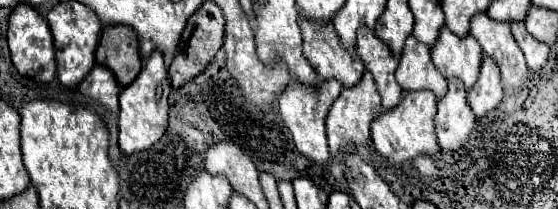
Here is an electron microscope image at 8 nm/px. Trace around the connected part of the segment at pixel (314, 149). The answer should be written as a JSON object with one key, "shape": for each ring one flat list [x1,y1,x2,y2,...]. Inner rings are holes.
{"shape":[[337,80,319,84,317,88,309,88,309,86,293,82,287,88,287,92,283,92,283,96,279,98,279,114,285,122,285,126,289,128,297,150,303,156,307,156,309,160,313,160,315,164,327,164,329,162,329,148,327,148,327,136,325,136,325,118,327,118,327,112,333,106,333,102,337,100,339,94,341,94,341,84]]}

